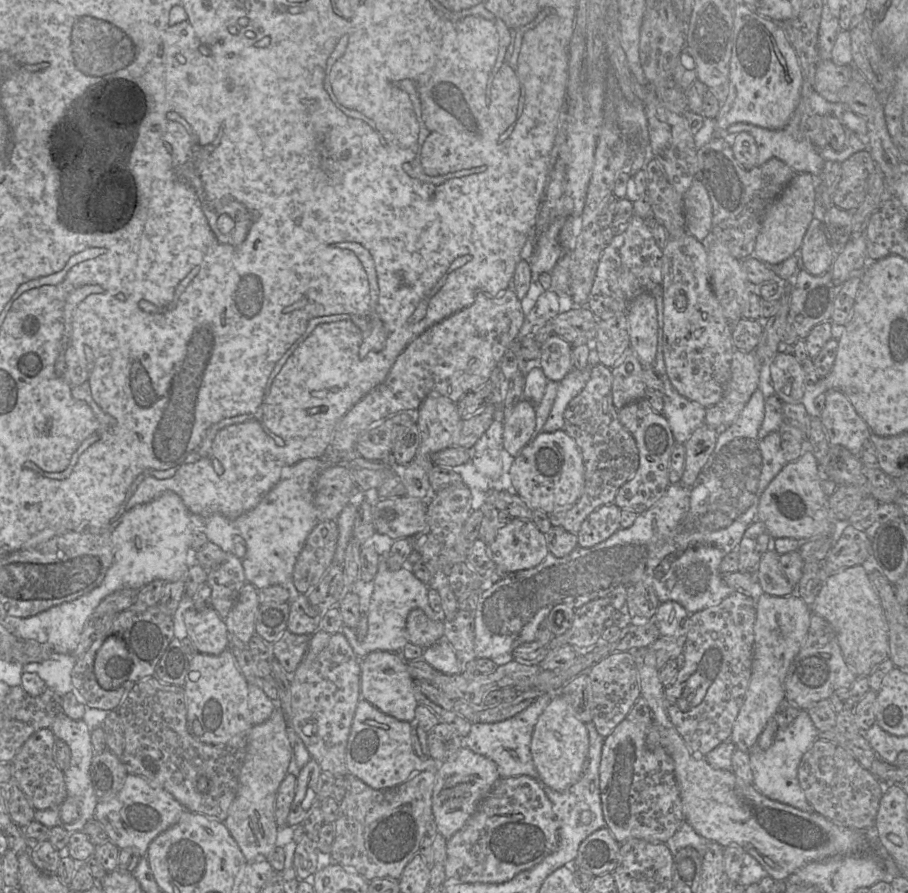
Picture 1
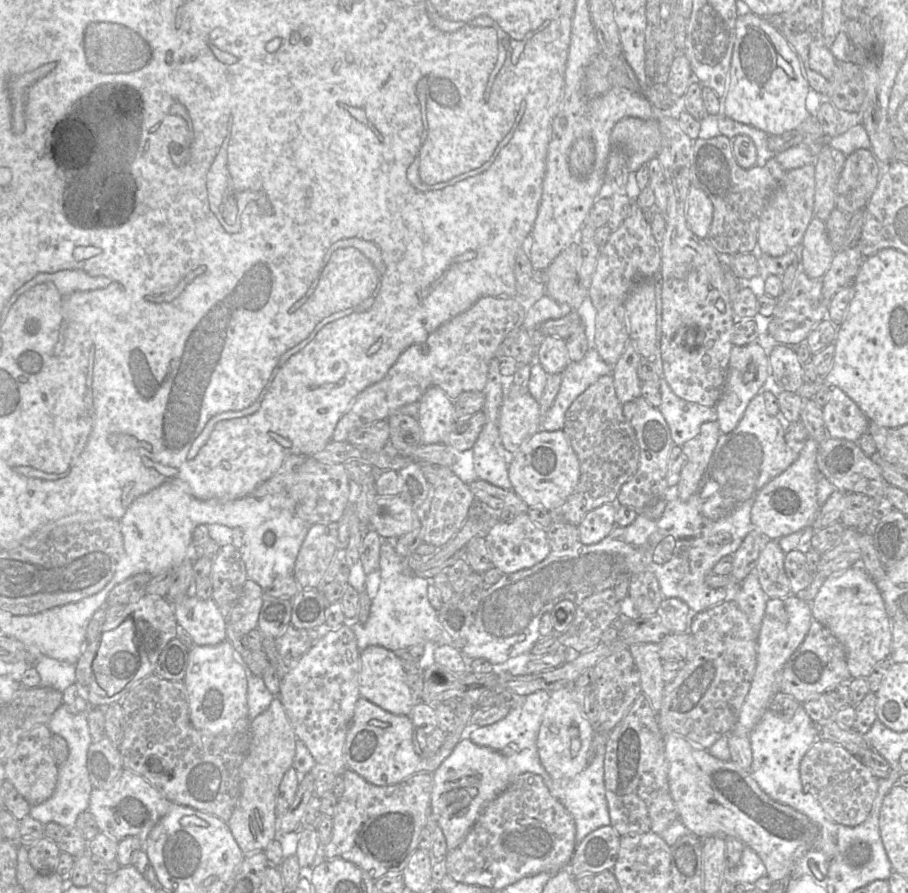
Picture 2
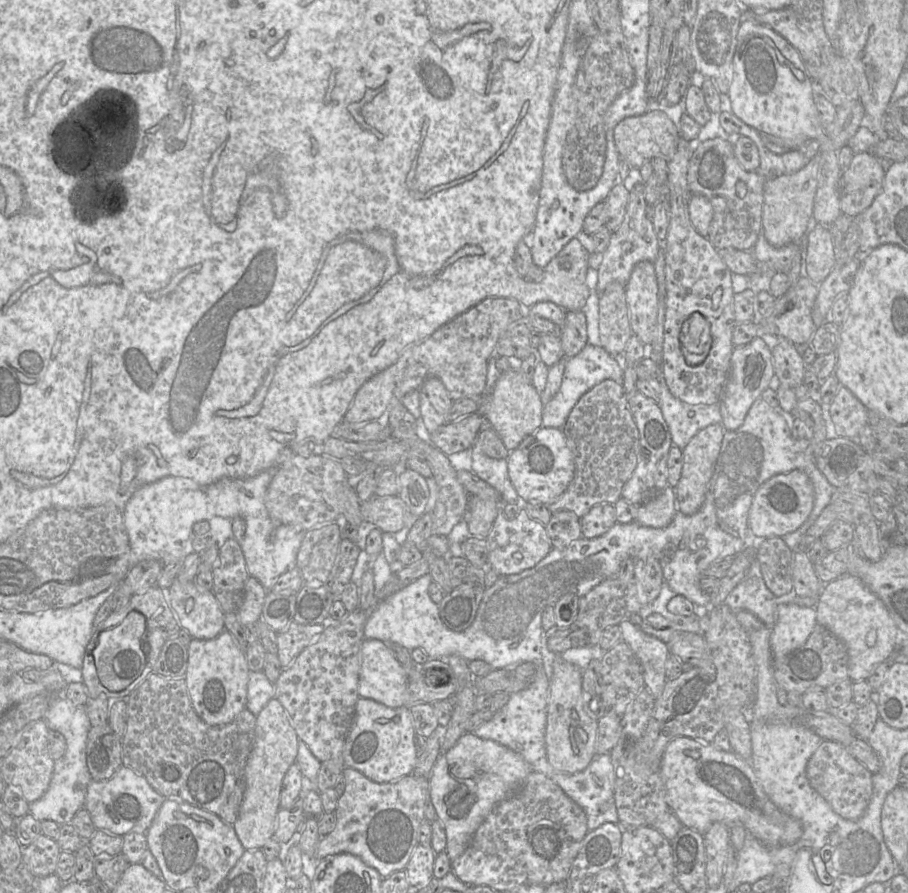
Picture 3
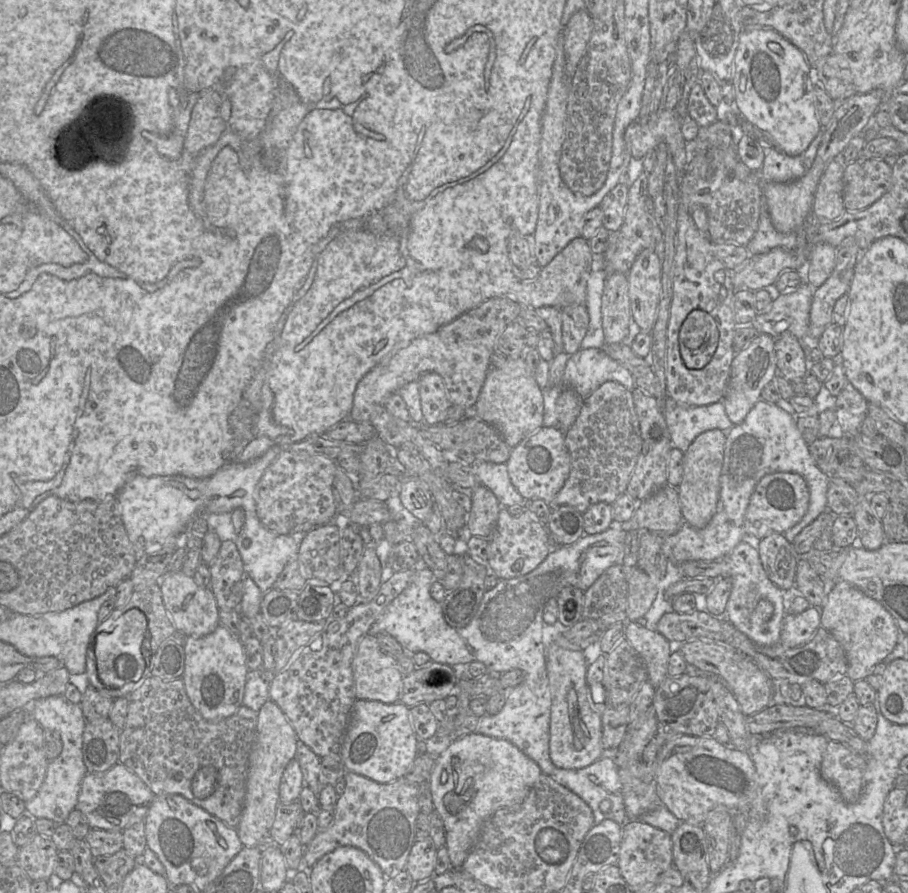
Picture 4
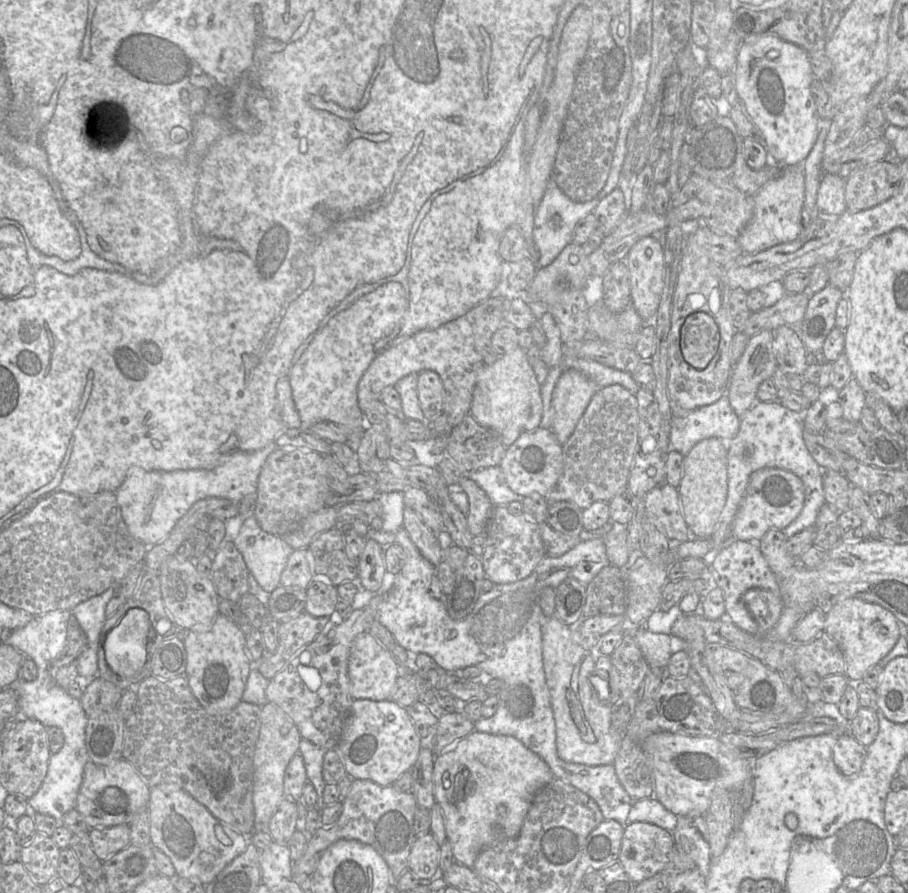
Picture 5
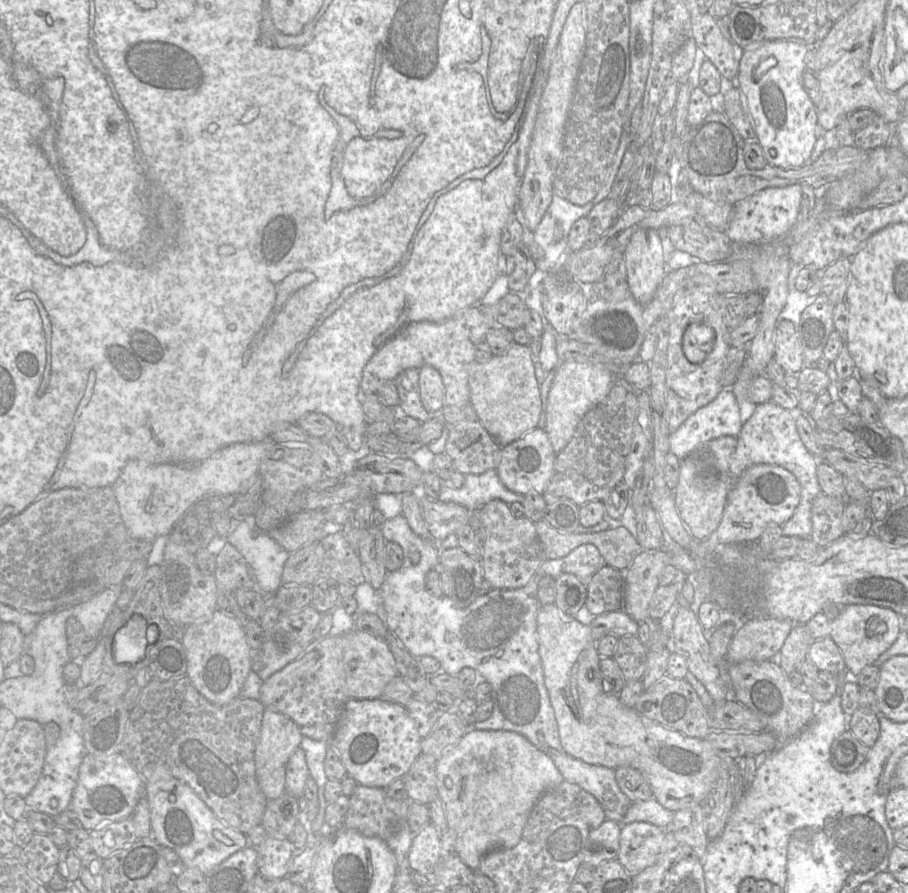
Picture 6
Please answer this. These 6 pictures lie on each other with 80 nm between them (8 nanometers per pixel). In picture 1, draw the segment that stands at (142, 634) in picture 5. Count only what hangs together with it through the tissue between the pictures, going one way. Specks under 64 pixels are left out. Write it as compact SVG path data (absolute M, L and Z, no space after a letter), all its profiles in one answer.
M105 635L94 662L99 685L105 690L120 689L129 677L130 656L123 641Z

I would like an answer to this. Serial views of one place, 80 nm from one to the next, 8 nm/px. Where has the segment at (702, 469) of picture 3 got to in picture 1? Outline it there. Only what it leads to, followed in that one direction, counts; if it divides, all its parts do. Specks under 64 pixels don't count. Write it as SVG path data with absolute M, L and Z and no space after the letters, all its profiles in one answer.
M702 424L691 437L684 443L685 464L681 483L684 486L691 486L697 480L701 470L707 463L715 449L719 431Z

